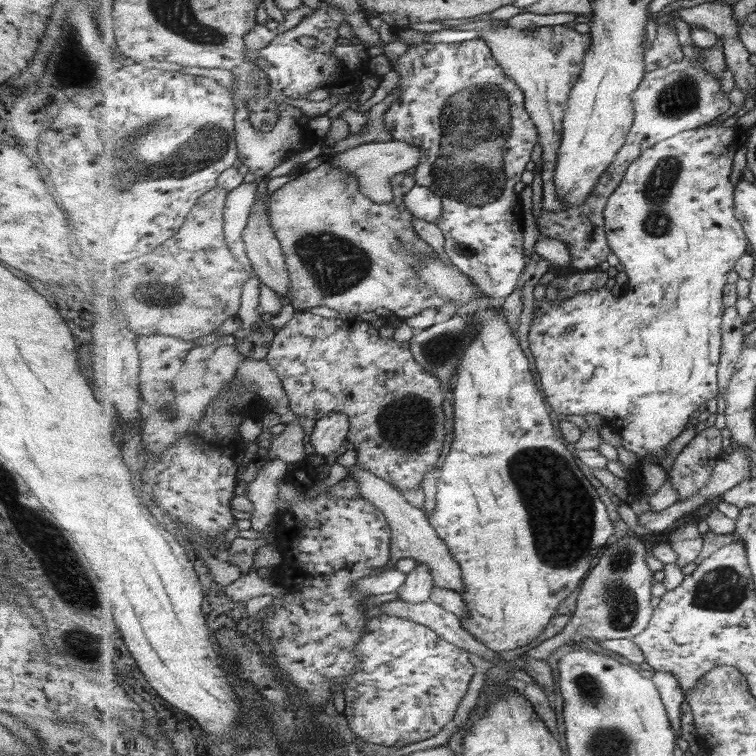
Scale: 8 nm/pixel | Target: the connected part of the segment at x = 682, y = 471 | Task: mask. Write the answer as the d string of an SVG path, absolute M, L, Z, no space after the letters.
M717 426L697 433L672 462L668 472L679 501L699 495L713 477L716 462L722 460L723 434Z

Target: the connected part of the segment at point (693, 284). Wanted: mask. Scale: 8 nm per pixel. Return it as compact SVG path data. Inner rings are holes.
M719 123L710 127L702 127L697 131L679 133L641 152L640 157L632 163L626 172L619 188L610 196L604 212L608 243L623 262L625 272L629 278L628 286L623 289L622 293L627 294L627 296L612 296L610 291L603 286L603 288L579 291L579 294L574 294L571 298L562 301L555 302L544 298L530 328L530 348L536 359L540 382L544 394L547 395L547 403L551 404L551 409L557 415L585 415L591 413L601 415L604 422L609 423L609 427L617 430L623 437L621 448L634 453L641 463L659 464L659 462L663 462L671 442L685 432L685 426L689 424L689 421L693 421L691 414L699 410L701 404L706 405L709 400L713 400L711 398L717 399L720 394L718 368L722 360L722 324L726 311L725 304L723 304L723 294L725 294L727 274L731 270L735 270L738 260L743 255L751 252L746 229L736 216L734 199L736 184L731 184L731 180L729 180L729 176L733 174L733 156L735 156L739 144L743 141L743 136L744 134L739 127L724 128Z

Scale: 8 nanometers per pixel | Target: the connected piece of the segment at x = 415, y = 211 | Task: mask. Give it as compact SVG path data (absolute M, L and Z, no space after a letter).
M415 185L404 198L406 207L417 218L437 223L443 217L443 203L434 189Z

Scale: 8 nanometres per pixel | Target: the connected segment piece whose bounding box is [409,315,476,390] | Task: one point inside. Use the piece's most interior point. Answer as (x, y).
(439, 349)

